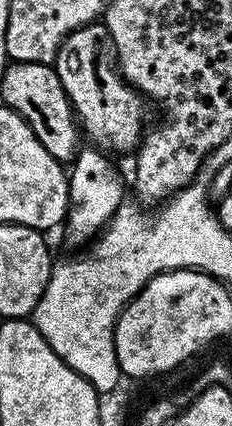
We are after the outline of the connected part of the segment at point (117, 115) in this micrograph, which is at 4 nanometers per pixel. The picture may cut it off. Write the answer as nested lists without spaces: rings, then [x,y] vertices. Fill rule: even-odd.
[[[105,24],[84,25],[68,33],[57,52],[55,68],[84,136],[86,133],[94,146],[109,153],[134,152],[146,128],[147,101],[121,76],[117,52]]]

